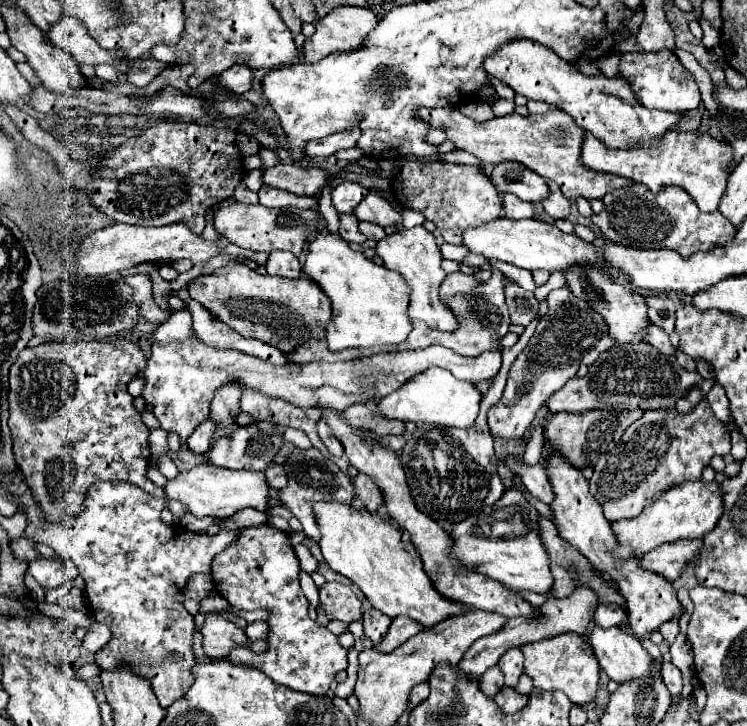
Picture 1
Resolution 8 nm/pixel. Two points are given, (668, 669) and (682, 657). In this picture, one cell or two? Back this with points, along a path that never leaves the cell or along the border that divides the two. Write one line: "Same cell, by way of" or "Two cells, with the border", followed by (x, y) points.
Two cells, with the border (672, 661), (672, 664), (681, 670), (683, 680), (682, 692), (673, 696)

